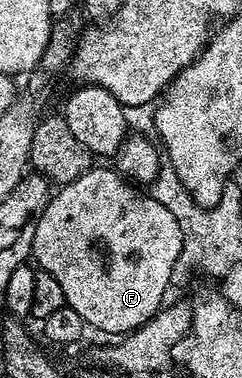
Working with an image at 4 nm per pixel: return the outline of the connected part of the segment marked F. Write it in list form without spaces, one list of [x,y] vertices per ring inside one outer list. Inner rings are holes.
[[[114,169],[87,170],[76,182],[60,186],[50,195],[47,207],[35,224],[31,241],[34,265],[49,272],[49,276],[61,284],[64,303],[71,306],[90,329],[92,326],[95,330],[115,334],[111,336],[129,334],[159,313],[167,288],[172,285],[170,272],[177,264],[182,248],[176,217],[164,204],[151,198],[150,193],[143,191],[142,194],[139,190],[142,189],[136,188]]]

